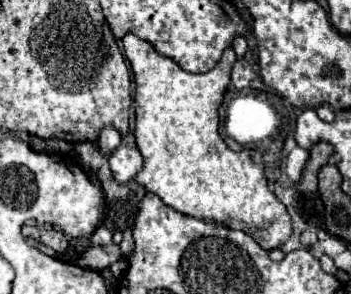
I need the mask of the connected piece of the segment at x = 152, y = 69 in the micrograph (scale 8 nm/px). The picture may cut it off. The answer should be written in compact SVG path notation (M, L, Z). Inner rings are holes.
M126 33L122 37L122 43L124 43L124 53L136 75L134 137L136 137L136 145L144 157L144 169L136 175L136 181L140 185L144 185L146 191L162 197L162 201L166 201L166 205L170 205L172 209L178 209L180 213L186 213L186 215L202 219L202 221L220 223L230 229L242 229L244 233L254 237L258 241L258 245L262 245L262 249L266 249L266 251L282 247L282 243L292 233L292 221L290 221L286 207L268 189L268 181L264 177L262 153L258 153L254 149L232 151L218 133L218 123L220 123L218 107L222 105L224 91L230 83L232 65L236 61L234 49L228 47L212 71L196 75L196 73L184 71L172 59L156 53L156 49L148 41L142 41L134 33Z

